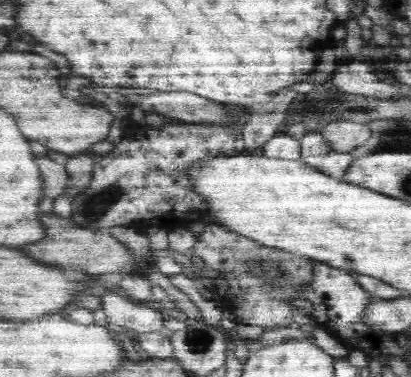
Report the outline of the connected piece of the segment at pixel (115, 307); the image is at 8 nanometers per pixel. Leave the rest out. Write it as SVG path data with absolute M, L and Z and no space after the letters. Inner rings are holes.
M112 293L98 295L98 303L102 311L114 325L120 325L136 332L162 331L167 334L170 330L164 318L149 305L135 304L122 296Z

